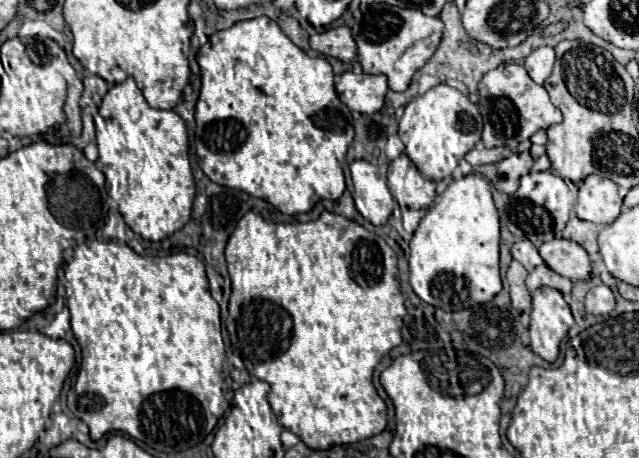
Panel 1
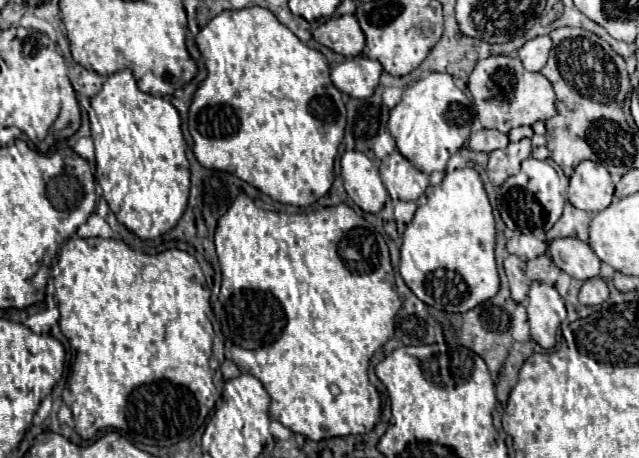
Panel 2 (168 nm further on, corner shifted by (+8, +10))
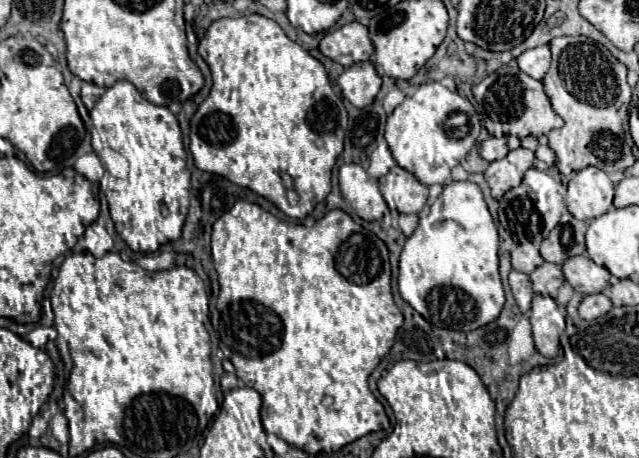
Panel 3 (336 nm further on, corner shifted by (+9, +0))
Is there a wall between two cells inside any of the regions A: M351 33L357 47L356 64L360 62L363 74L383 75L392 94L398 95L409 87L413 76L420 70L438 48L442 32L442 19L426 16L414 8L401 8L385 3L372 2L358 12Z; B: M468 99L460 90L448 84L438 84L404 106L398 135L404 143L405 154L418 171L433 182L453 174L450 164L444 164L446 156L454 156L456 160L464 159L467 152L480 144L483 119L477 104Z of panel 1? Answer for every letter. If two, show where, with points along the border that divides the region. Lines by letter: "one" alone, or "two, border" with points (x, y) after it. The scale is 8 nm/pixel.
A: one
B: one

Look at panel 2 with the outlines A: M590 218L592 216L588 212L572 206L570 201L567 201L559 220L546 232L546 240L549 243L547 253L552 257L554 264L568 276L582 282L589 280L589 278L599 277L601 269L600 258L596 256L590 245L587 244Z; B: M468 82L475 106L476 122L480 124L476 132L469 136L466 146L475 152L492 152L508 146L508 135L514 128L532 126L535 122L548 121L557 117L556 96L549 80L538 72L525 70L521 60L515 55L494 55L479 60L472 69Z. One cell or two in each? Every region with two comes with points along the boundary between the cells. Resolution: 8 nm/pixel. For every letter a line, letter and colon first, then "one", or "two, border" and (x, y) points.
A: two, border (549, 243), (553, 239), (567, 236), (577, 237), (586, 243)
B: two, border (480, 128), (497, 129), (506, 135)

